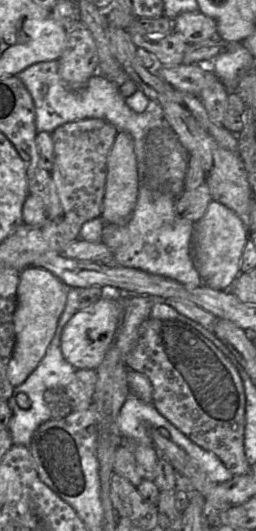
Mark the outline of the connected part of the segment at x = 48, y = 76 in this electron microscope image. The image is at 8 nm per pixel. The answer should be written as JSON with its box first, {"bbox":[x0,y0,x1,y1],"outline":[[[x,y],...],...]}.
{"bbox":[17,61,166,167],"outline":[[[59,61],[36,63],[17,76],[29,91],[35,106],[36,130],[52,133],[56,128],[69,122],[87,118],[100,118],[118,131],[125,131],[131,135],[134,142],[134,152],[137,158],[137,167],[144,159],[145,137],[150,129],[166,124],[166,120],[156,104],[141,113],[134,112],[119,93],[118,86],[104,76],[95,75],[89,79],[81,89],[71,89],[59,75]]]}

